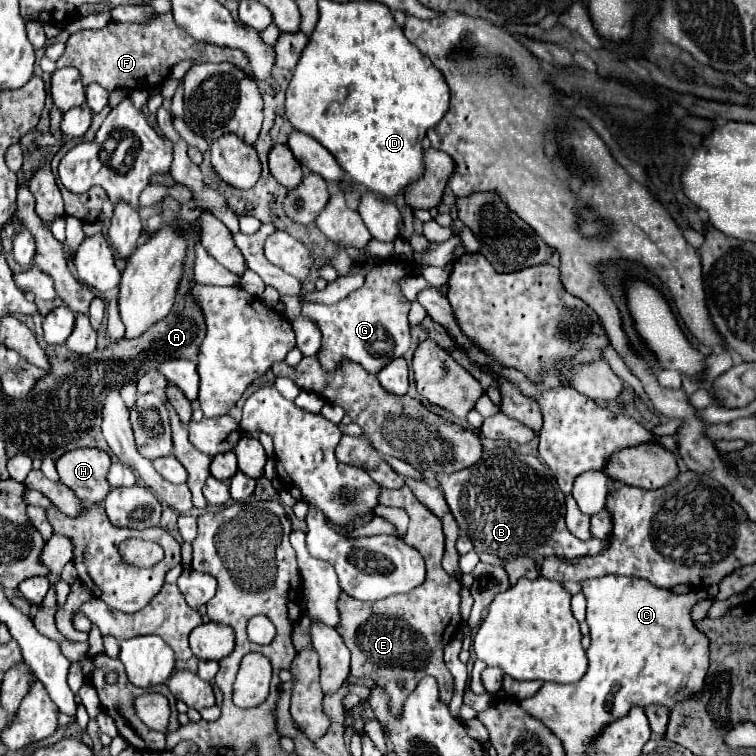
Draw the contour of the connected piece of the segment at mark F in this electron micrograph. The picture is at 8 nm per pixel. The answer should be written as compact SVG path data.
M171 13L157 15L147 23L119 23L111 21L103 29L81 29L73 33L67 41L65 53L57 59L57 67L77 67L83 77L83 85L99 83L103 89L113 91L121 87L123 91L153 91L161 87L171 69L181 61L193 63L233 63L239 69L247 67L247 57L237 49L223 49L207 43L199 43L181 31L173 23Z

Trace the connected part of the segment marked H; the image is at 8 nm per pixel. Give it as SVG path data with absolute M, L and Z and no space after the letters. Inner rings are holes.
M81 447L67 451L57 459L57 473L79 499L101 503L109 493L107 471L111 459L105 451L95 447Z

